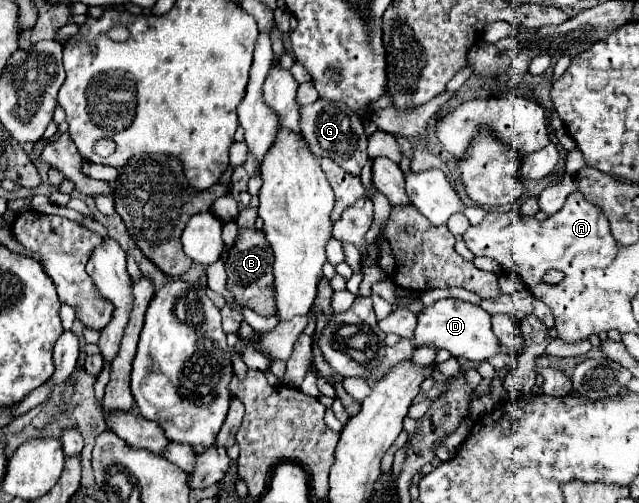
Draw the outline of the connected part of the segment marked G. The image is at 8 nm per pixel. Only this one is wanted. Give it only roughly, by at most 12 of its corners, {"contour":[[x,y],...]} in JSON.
{"contour":[[344,103],[300,107],[316,157],[360,177],[370,157],[364,125]]}

